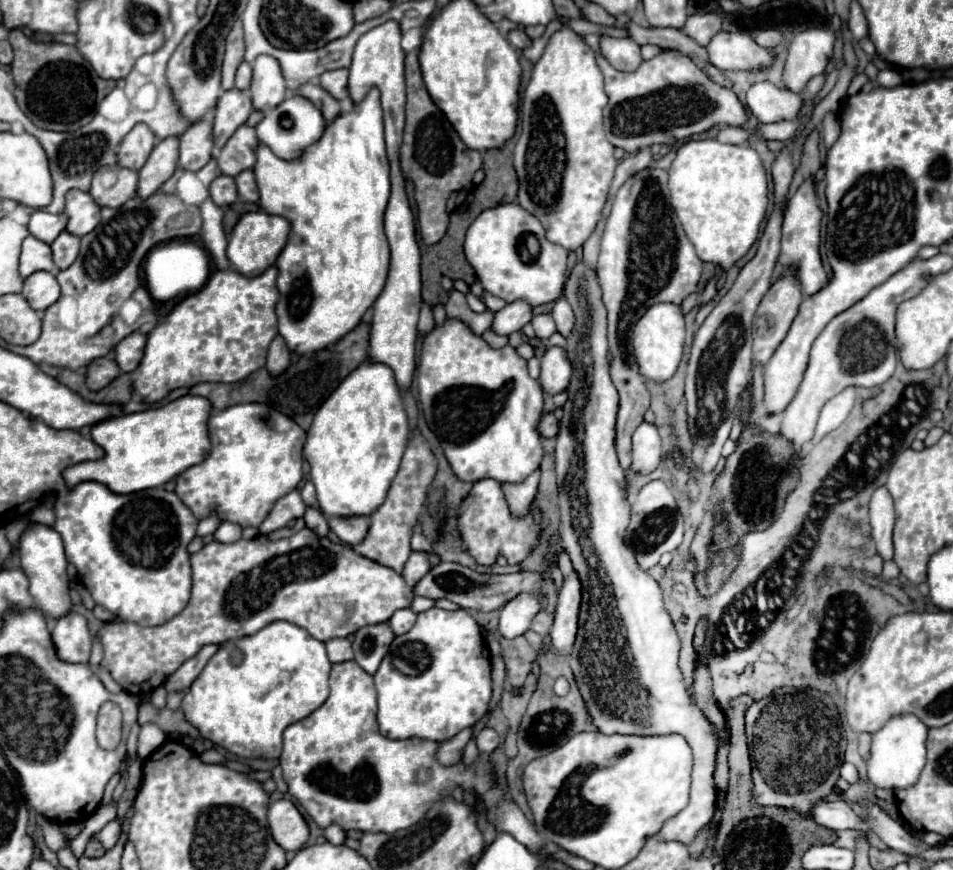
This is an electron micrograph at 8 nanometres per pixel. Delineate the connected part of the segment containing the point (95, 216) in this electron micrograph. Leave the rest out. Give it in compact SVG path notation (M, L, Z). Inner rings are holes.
M70 190L66 194L66 206L64 214L68 216L66 230L74 236L84 236L92 232L100 222L100 206L88 198L88 192L82 190Z

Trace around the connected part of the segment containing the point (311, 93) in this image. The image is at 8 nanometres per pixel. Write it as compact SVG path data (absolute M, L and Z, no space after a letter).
M304 84L304 86L300 86L298 90L294 90L294 94L312 100L312 104L322 112L322 116L324 116L326 122L332 122L332 118L336 118L336 114L342 112L340 102L336 102L336 100L334 100L324 88L320 88L320 86Z

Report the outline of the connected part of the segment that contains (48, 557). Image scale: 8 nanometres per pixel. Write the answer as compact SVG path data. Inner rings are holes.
M32 524L20 536L18 554L20 554L22 570L30 580L30 594L34 596L36 606L52 618L60 618L60 616L68 614L72 608L72 602L70 602L70 594L68 594L68 576L66 576L68 562L66 562L64 542L62 542L60 534L56 534L56 530L52 530L52 526Z

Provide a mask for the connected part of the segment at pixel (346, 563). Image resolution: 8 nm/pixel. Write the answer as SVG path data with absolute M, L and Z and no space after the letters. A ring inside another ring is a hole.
M304 528L288 538L268 540L268 536L260 534L252 540L236 540L232 544L210 542L200 552L192 554L192 598L184 612L174 616L162 626L136 626L134 622L106 622L100 628L100 642L104 648L102 666L110 670L112 678L130 694L140 694L150 688L158 688L168 674L172 674L180 664L192 658L206 644L224 644L228 640L236 640L248 634L258 632L274 620L292 622L304 630L308 630L316 640L328 642L330 638L350 636L364 626L388 622L388 618L400 610L408 608L414 592L404 586L400 574L392 568L380 566L362 554L356 554L350 546L334 544L328 538L316 536L312 530ZM336 604L352 608L344 622L336 622L330 616L330 608Z

